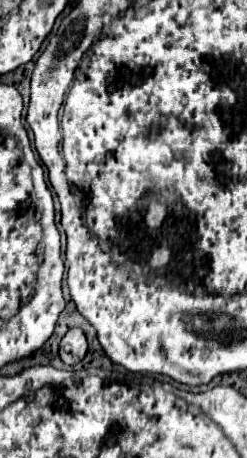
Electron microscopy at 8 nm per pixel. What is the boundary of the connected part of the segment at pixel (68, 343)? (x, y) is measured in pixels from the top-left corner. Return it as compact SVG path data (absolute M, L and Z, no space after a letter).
M72 328L64 334L64 338L60 342L60 358L64 364L68 364L68 366L78 364L84 358L86 350L88 350L86 334L80 328Z

